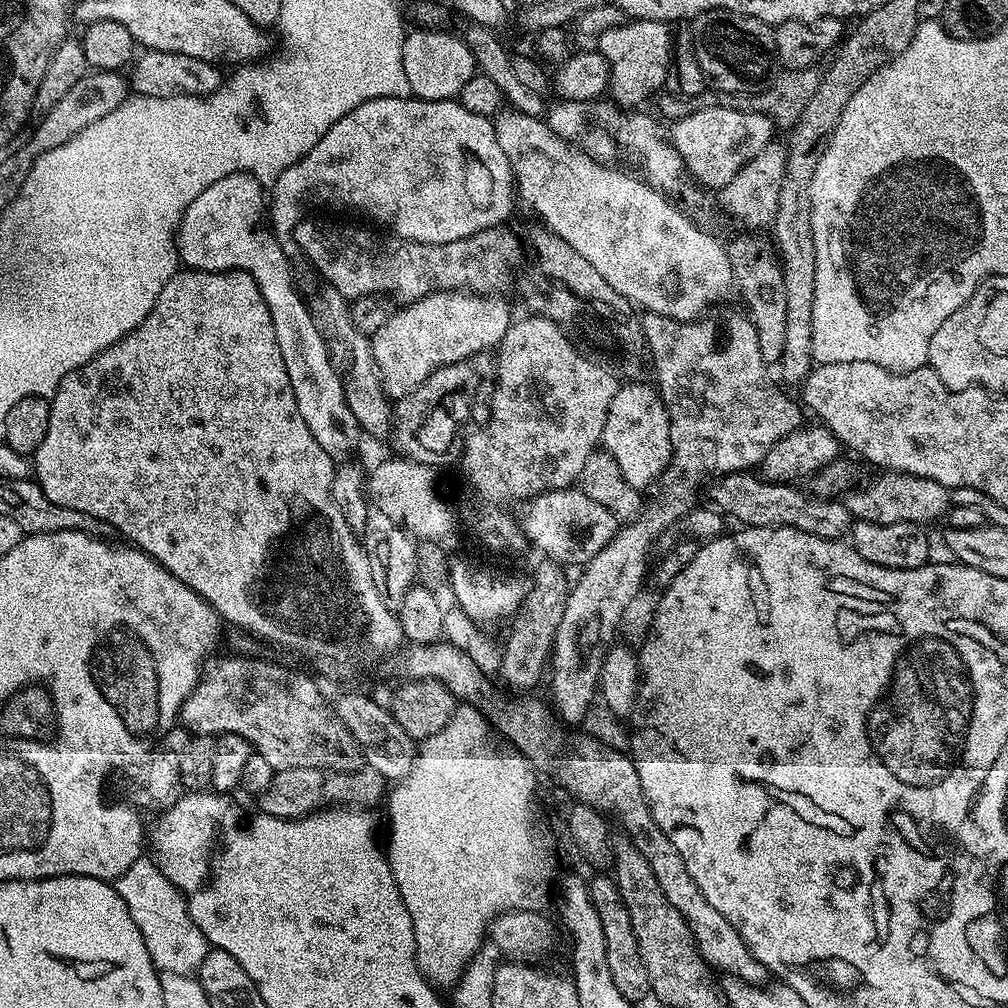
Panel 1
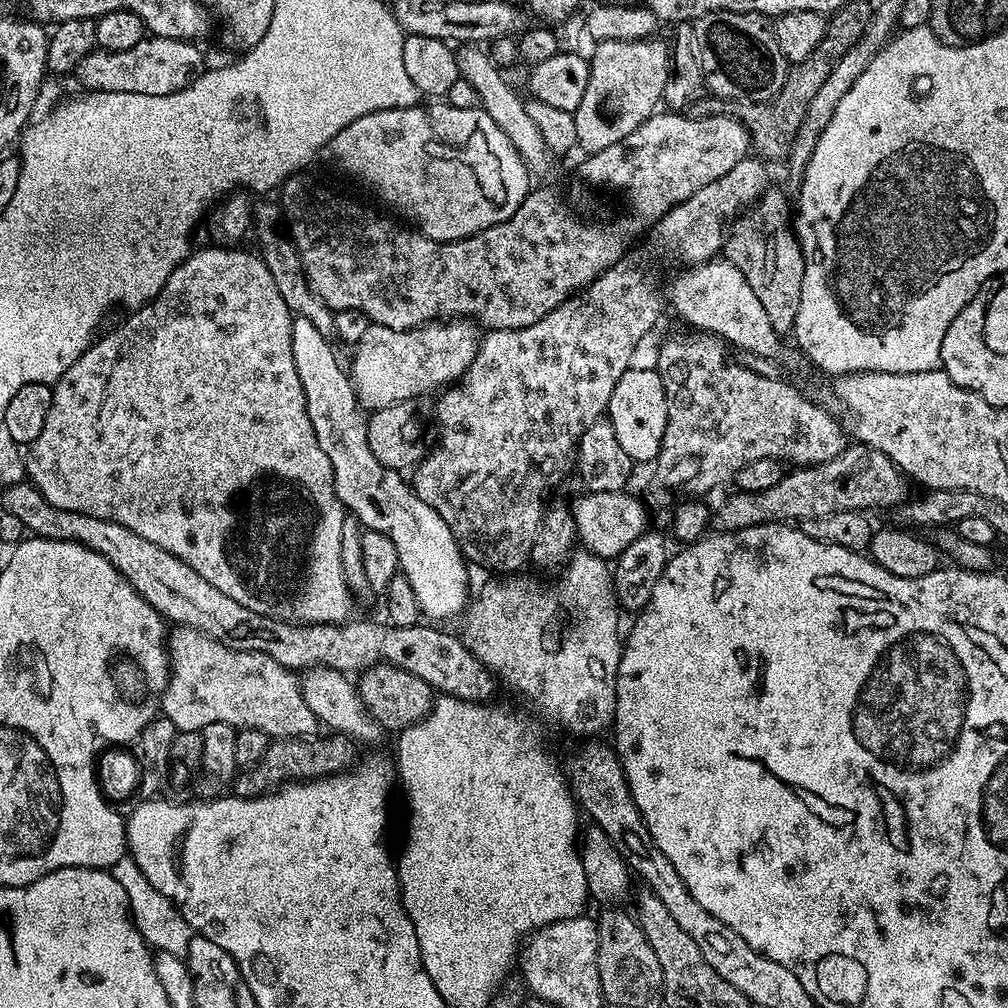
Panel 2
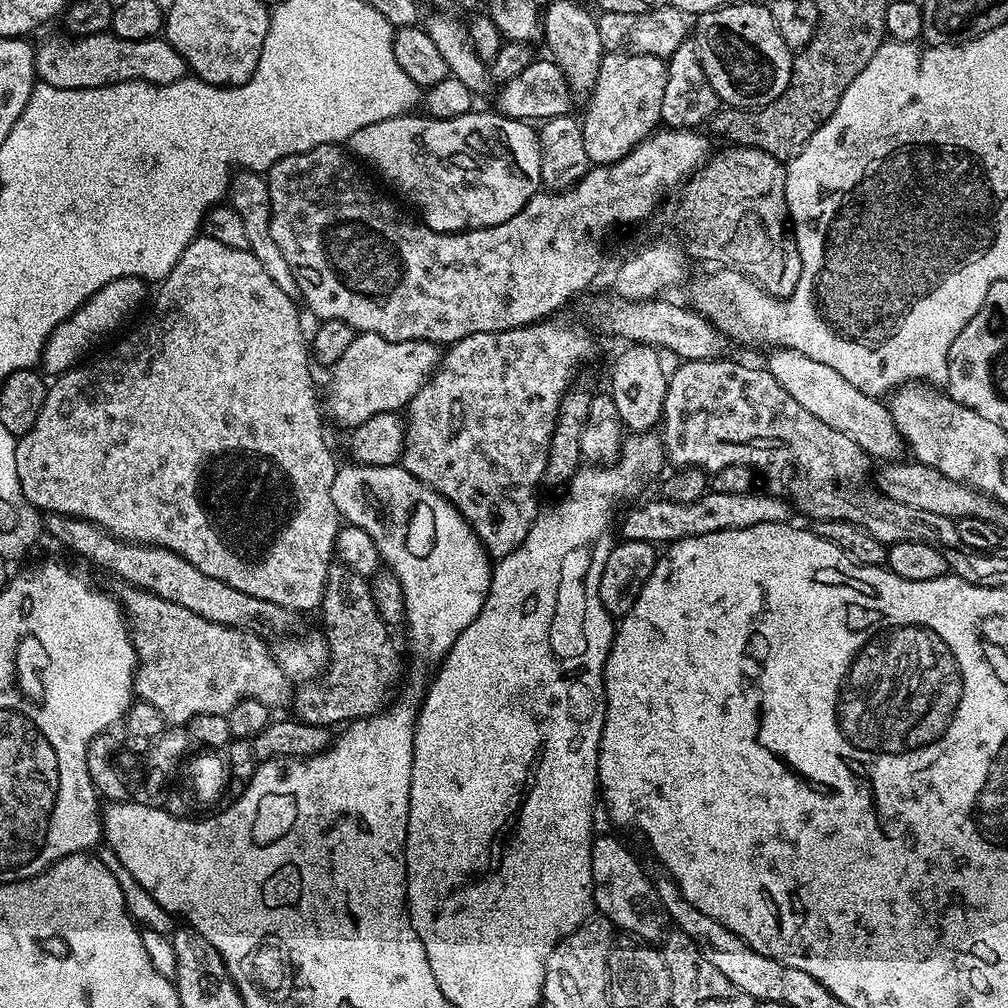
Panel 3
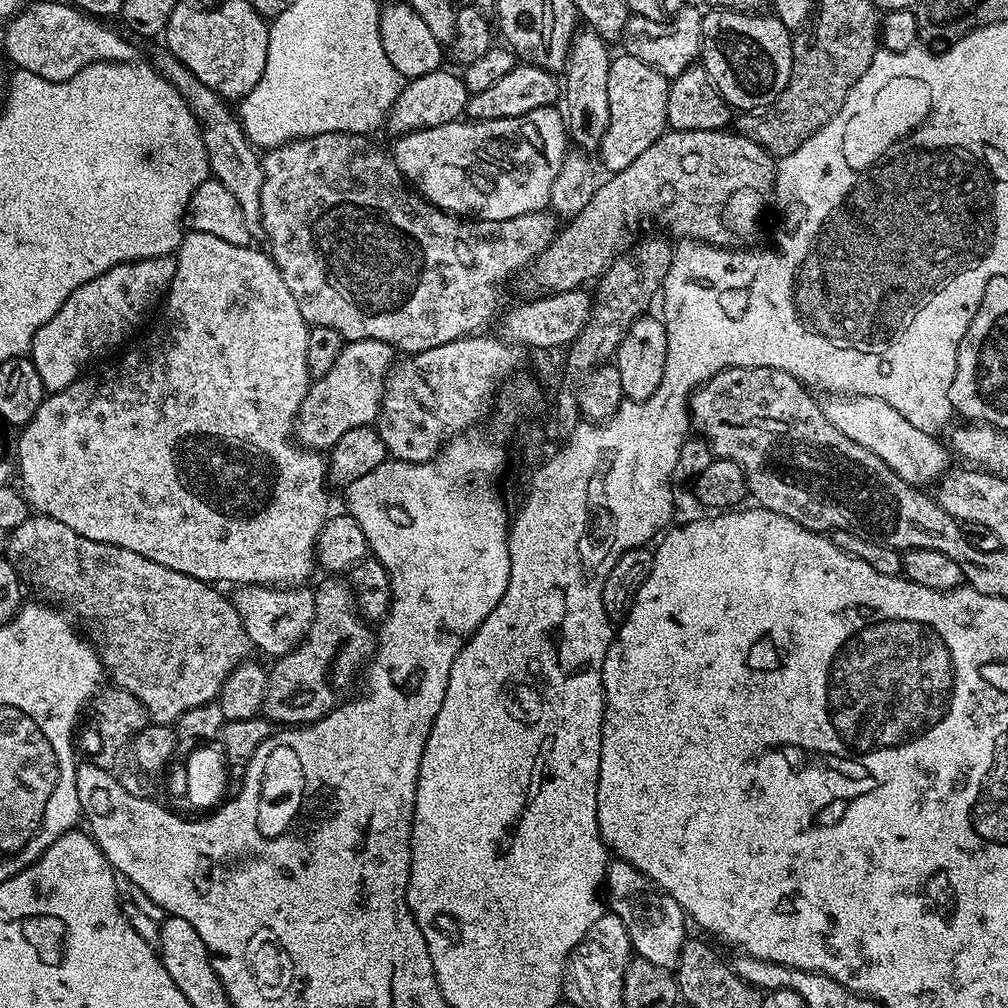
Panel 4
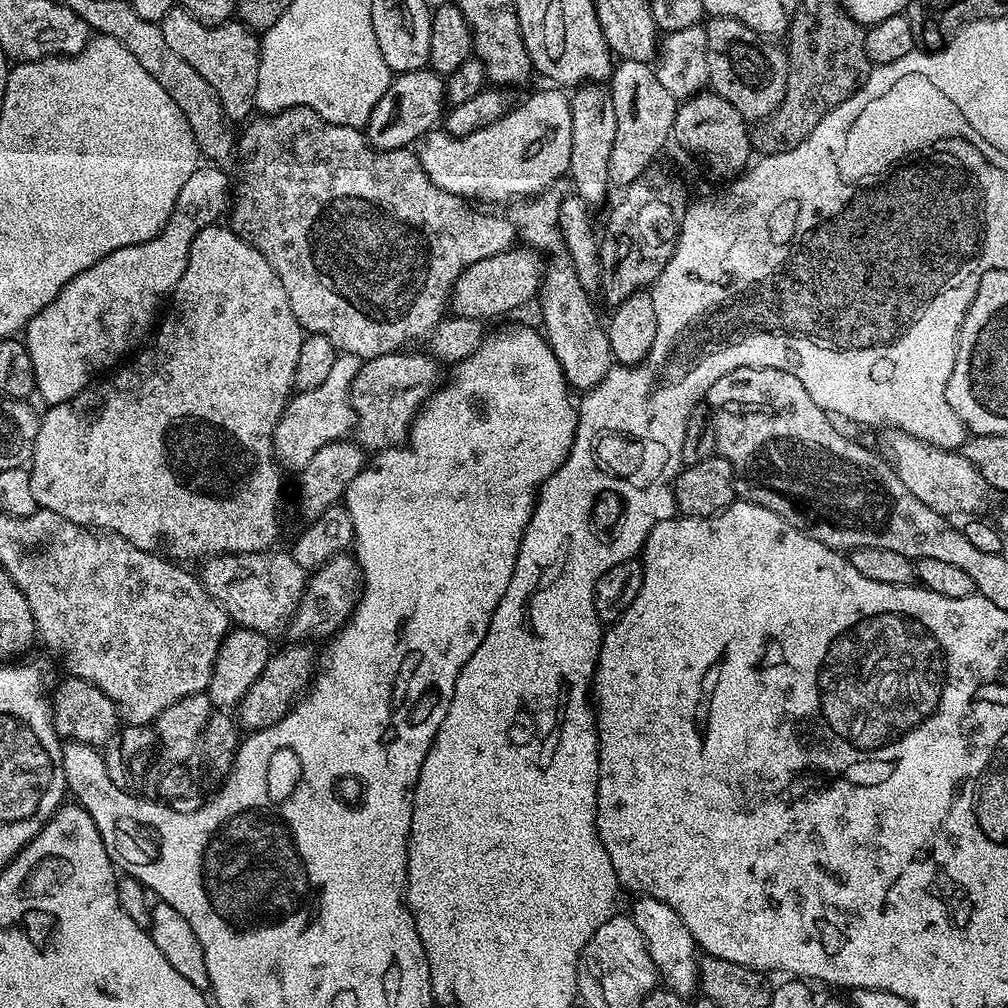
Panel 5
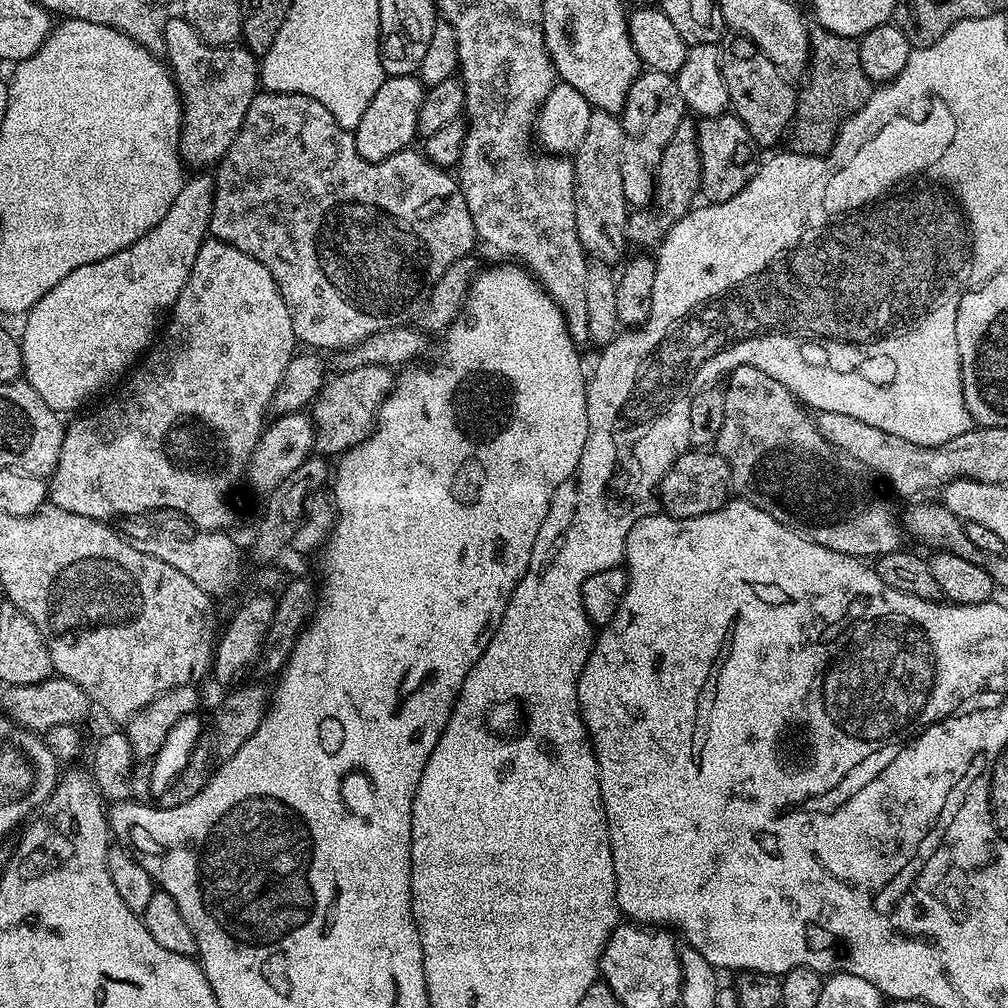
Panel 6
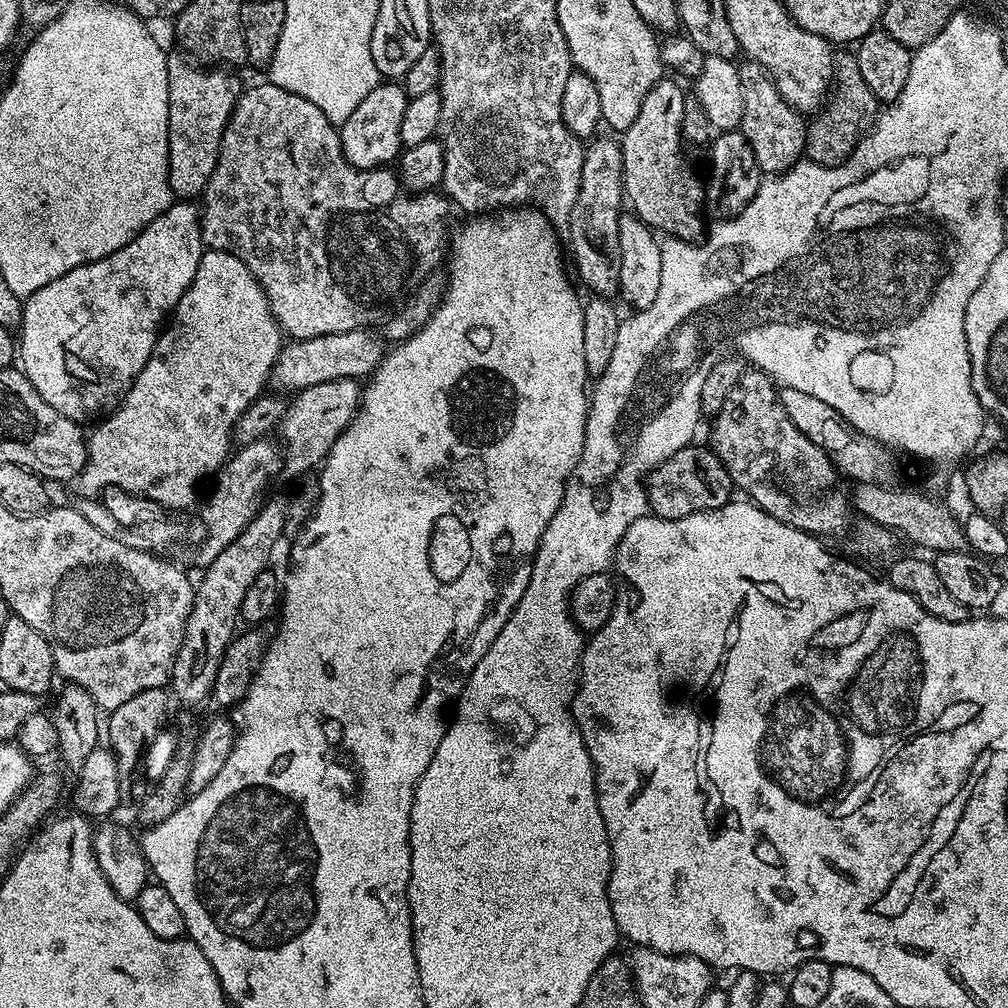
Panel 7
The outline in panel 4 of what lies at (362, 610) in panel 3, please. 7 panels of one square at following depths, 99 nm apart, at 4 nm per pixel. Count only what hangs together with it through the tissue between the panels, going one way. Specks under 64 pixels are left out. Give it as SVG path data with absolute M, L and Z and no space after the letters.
M336 574L323 577L320 585L315 585L316 613L303 640L291 648L284 656L273 659L267 669L268 681L266 682L266 698L262 702L260 711L265 720L272 721L276 726L299 726L313 724L328 716L341 703L342 698L349 695L348 687L352 679L367 665L376 651L376 636L370 629L369 621L365 620L347 579Z

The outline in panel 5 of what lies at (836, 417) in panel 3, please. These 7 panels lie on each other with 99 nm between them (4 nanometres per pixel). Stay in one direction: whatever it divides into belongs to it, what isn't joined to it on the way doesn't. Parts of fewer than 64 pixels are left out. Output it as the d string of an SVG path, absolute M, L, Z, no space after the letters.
M884 430L881 431L880 436L880 444L884 449L882 449L883 455L886 457L889 464L892 465L893 468L896 469L896 473L898 474L898 478L902 478L902 482L906 482L906 490L910 490L910 494L914 494L914 498L918 498L918 502L926 502L926 506L930 506L930 510L934 510L938 514L942 514L943 516L947 516L949 518L956 518L956 515L959 512L968 512L964 514L976 514L976 512L980 508L980 499L983 498L984 492L986 493L986 485L984 479L982 478L982 474L974 467L973 464L968 461L967 456L961 454L956 450L949 450L946 448L936 448L933 444L927 444L926 442L922 442L918 438L914 438L910 434L906 434L905 432L897 432L895 430Z

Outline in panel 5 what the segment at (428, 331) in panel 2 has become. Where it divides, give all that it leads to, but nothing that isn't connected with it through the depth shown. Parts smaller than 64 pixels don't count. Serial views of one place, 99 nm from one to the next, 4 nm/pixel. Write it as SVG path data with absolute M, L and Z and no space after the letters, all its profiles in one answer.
M341 352L337 355L330 375L317 388L296 392L289 399L272 435L272 451L285 469L303 470L306 462L310 462L310 458L314 458L314 453L322 450L326 442L343 440L353 431L356 411L351 406L350 393L361 363L354 354Z

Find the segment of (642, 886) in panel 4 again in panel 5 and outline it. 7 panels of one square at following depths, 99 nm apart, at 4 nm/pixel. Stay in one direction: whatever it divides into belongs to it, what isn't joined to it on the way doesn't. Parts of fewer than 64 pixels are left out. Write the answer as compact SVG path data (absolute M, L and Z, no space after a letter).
M641 896L635 900L637 901L633 904L632 909L630 909L630 915L647 942L648 953L656 966L661 983L670 992L678 993L679 996L685 998L691 997L690 994L692 992L695 993L699 985L699 955L696 940L690 934L690 930L687 929L686 922L682 921L681 915L676 910L667 906L664 902L658 902L657 899Z

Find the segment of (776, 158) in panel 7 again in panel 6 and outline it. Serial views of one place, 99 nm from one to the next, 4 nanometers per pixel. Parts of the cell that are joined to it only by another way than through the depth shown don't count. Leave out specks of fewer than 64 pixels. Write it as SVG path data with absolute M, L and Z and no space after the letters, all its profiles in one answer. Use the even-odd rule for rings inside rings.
M733 35L723 45L719 53L720 69L728 87L728 99L731 111L746 126L753 145L772 148L785 139L791 129L796 113L797 89L791 88L789 77L760 52L760 47L747 36ZM729 43L729 44L728 44ZM728 44L728 45L727 45ZM725 47L725 48L724 48Z

